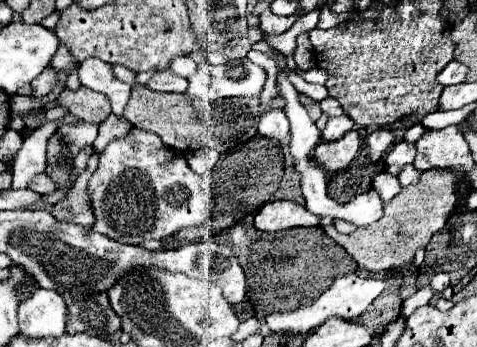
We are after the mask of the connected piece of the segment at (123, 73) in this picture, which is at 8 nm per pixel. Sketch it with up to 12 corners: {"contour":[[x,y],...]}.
{"contour":[[112,65],[114,75],[135,87],[133,71],[122,65]]}

